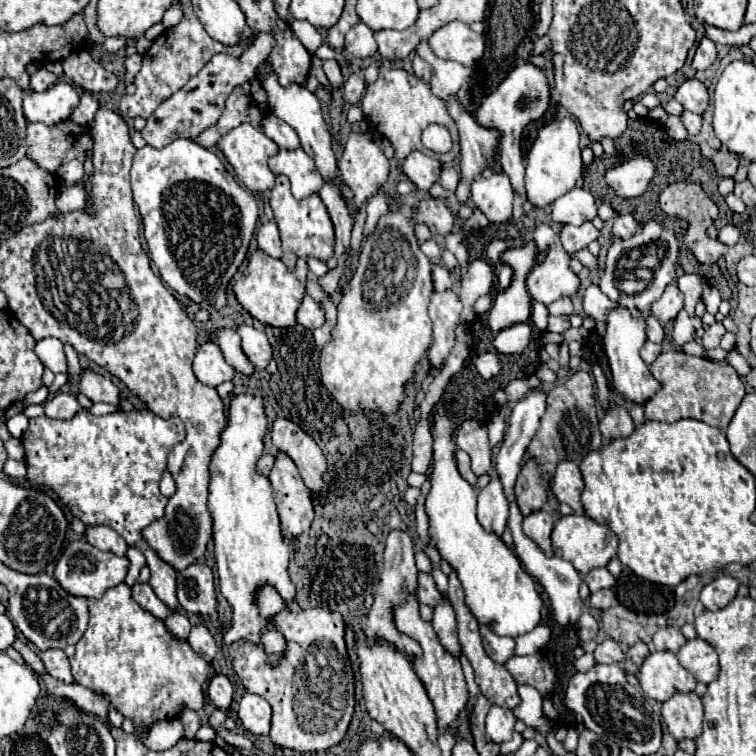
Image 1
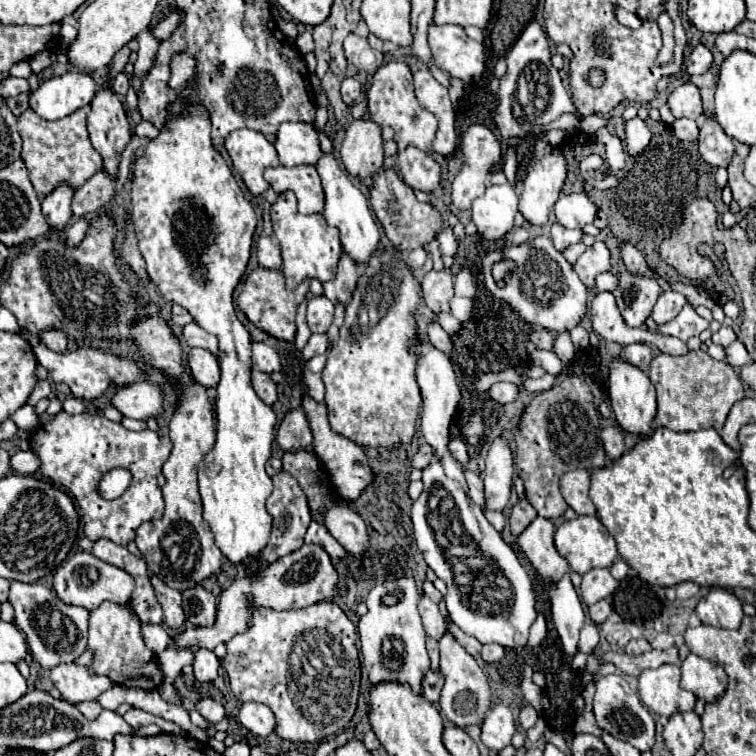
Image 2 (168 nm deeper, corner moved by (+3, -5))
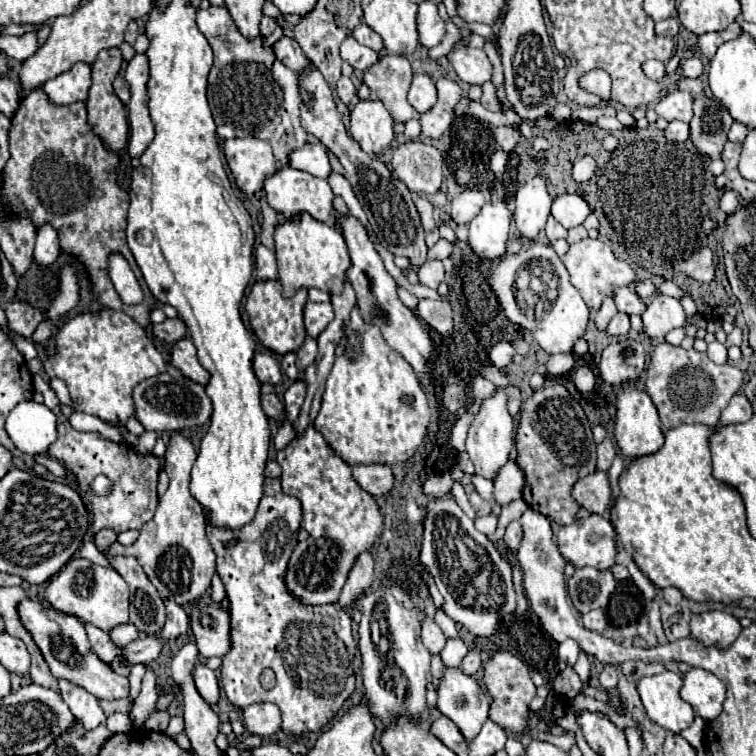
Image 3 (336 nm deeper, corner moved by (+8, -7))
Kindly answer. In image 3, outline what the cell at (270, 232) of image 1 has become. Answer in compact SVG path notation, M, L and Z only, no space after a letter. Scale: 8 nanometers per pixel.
M258 246L256 248L256 276L260 280L276 280L278 278L278 268L276 268L276 256L272 250Z

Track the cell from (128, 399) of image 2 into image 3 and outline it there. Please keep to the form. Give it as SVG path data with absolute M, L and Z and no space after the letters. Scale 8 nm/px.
M170 372L140 382L134 388L134 404L136 404L136 418L142 422L146 430L154 432L178 432L200 428L208 424L212 416L212 400L204 392L204 386L192 382L182 374L174 376Z

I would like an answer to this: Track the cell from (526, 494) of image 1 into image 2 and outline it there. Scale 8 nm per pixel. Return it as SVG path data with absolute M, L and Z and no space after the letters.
M519 498L519 502L513 506L509 516L513 536L519 536L535 518L537 518L537 510L527 502L527 498Z

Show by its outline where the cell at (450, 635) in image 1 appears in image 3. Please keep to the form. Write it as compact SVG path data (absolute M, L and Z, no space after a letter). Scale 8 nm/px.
M458 668L444 670L438 686L438 710L448 716L466 742L472 742L488 720L490 700L476 678L464 676Z

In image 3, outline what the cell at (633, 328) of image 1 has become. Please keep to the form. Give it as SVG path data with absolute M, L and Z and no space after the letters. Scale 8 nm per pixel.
M622 386L618 390L618 414L616 414L616 424L614 424L614 438L616 438L616 444L622 450L624 458L628 458L628 460L654 454L662 448L664 434L660 428L660 418L658 418L656 406L652 404L652 400L646 392L638 390L634 386Z

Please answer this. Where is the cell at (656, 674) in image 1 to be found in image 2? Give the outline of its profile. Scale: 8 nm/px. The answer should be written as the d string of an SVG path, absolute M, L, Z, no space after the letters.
M663 664L663 666L653 668L653 670L643 670L641 676L639 676L639 696L641 696L641 702L649 710L659 714L659 716L671 716L677 710L693 710L697 698L695 698L693 692L683 690L679 686L679 680L681 680L681 672L679 672L679 666L675 666L675 664Z

